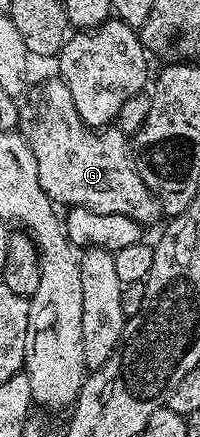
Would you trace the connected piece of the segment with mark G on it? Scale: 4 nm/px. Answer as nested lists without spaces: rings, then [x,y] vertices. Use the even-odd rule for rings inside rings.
[[[55,80],[44,81],[32,94],[27,94],[28,102],[23,102],[18,126],[34,155],[42,191],[53,202],[61,201],[67,207],[87,209],[90,213],[124,213],[141,223],[162,217],[156,198],[142,183],[142,175],[138,175],[125,138],[123,141],[111,137],[108,131],[90,131],[74,107],[64,80]]]

